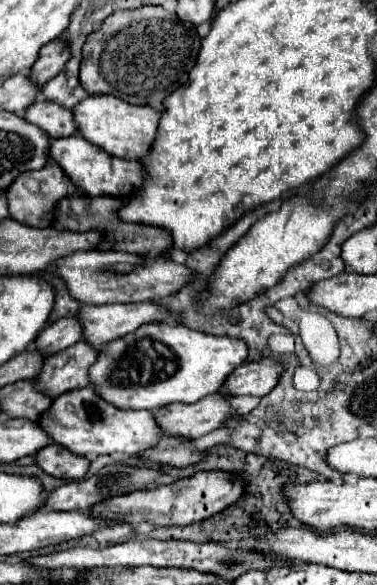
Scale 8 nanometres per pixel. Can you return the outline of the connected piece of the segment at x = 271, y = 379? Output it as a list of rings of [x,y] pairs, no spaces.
[[[269,358],[257,360],[253,364],[241,364],[235,368],[221,386],[221,394],[227,396],[259,396],[269,394],[281,374],[281,366]]]

